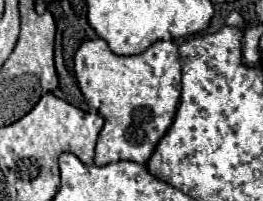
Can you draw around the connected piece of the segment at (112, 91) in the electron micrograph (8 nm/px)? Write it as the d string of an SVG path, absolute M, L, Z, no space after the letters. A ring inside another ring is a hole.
M101 38L85 40L75 52L75 76L85 102L105 118L95 148L95 164L119 160L145 164L169 130L181 98L181 62L175 42L159 40L135 56L117 56Z

